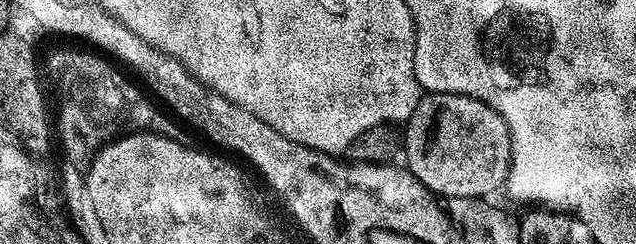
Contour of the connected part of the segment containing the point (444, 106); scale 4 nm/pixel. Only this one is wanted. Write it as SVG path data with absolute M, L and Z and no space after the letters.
M425 92L420 98L418 107L414 107L414 115L410 115L410 119L403 122L402 130L404 129L404 143L402 139L402 149L404 145L404 157L408 160L406 164L407 172L413 177L418 178L428 189L429 193L437 198L449 199L452 197L476 197L481 199L491 198L491 193L496 193L505 188L508 184L509 173L512 170L512 136L506 127L506 123L502 119L502 115L498 115L498 111L494 111L486 103L482 103L473 97L466 95L458 95L457 93L429 93Z

